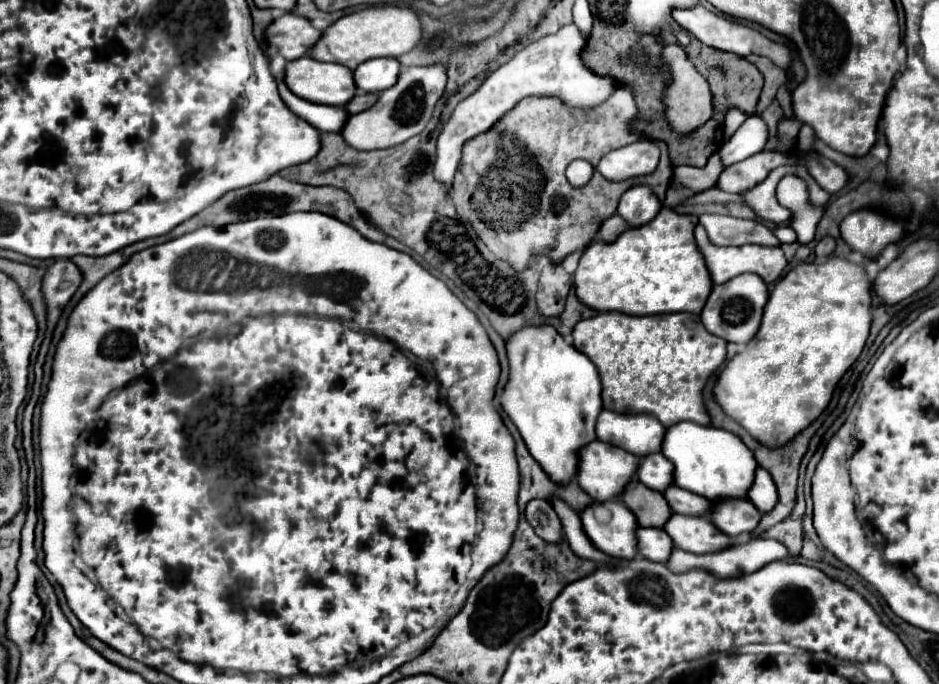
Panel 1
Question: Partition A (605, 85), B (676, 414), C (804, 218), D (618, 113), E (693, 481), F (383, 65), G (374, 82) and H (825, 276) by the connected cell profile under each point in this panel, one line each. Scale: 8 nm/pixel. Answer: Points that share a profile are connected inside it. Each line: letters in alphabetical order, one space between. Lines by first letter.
A
B
C
D
E
F G
H

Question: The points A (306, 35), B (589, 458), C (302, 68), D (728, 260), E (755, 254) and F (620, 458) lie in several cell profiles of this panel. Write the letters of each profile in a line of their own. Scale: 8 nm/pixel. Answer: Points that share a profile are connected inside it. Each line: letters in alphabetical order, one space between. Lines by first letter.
A
B F
C
D E

